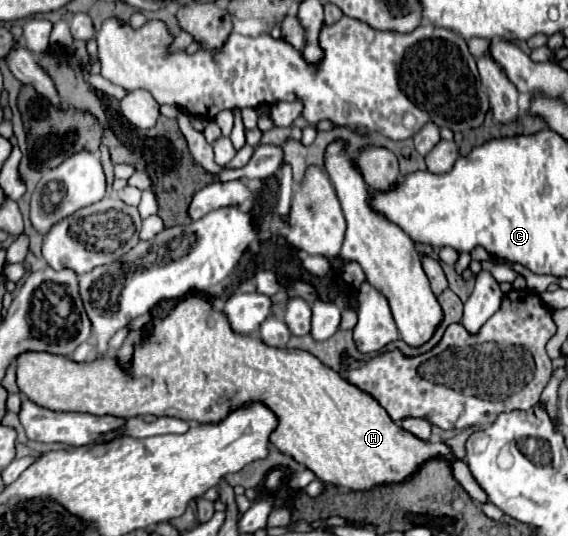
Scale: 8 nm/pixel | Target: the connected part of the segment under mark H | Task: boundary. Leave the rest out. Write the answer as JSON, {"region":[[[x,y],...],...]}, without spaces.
{"region":[[[187,297],[181,301],[169,317],[161,319],[153,327],[149,337],[135,343],[131,371],[127,375],[123,367],[119,367],[117,357],[99,357],[91,363],[75,363],[65,355],[27,351],[27,355],[19,355],[17,359],[17,385],[27,399],[51,411],[87,411],[93,415],[119,415],[127,419],[135,415],[167,415],[195,423],[219,423],[231,411],[257,401],[271,407],[279,419],[279,427],[271,433],[271,445],[309,467],[325,483],[343,485],[353,491],[369,489],[379,483],[399,483],[411,477],[421,463],[441,455],[451,461],[455,479],[463,485],[471,499],[479,503],[487,501],[485,491],[477,485],[469,467],[463,461],[453,461],[453,455],[443,441],[421,441],[403,431],[387,415],[387,411],[371,399],[371,395],[347,383],[315,355],[301,349],[269,347],[259,337],[237,335],[229,327],[223,313],[213,311],[211,303],[201,297]]]}

